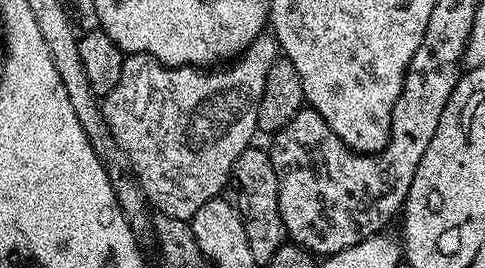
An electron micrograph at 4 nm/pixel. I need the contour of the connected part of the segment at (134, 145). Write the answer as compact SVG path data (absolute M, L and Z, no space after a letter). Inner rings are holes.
M264 32L258 38L251 41L249 49L243 51L238 58L234 59L226 68L196 68L193 66L165 66L148 54L128 54L124 57L121 64L121 78L108 94L102 95L101 109L103 111L103 125L106 133L111 134L111 138L117 145L123 149L123 154L127 157L127 162L131 165L130 173L133 175L139 187L143 190L143 195L147 198L148 203L158 213L174 218L190 220L197 208L209 200L220 197L228 189L231 180L231 169L233 160L241 156L248 146L252 145L254 134L257 134L259 125L259 105L261 104L261 92L265 90L265 76L269 74L269 68L275 63L276 58L280 57L281 51L278 42L270 33Z

